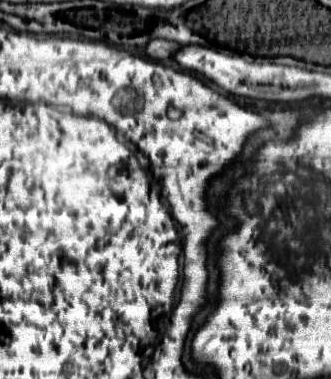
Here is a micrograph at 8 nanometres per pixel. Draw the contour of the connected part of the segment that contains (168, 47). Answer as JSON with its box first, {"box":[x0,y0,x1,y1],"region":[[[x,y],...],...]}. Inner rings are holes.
{"box":[147,40,181,60],"region":[[[151,40],[151,44],[147,44],[147,54],[153,60],[167,60],[173,58],[173,54],[181,48],[181,44],[171,42],[171,40]]]}

